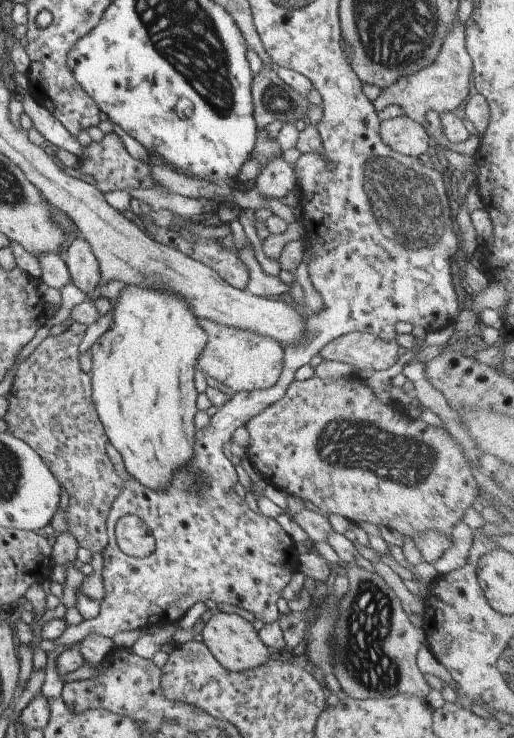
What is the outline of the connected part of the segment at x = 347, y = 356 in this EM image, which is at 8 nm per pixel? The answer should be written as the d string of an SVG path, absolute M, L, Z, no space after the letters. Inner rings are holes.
M353 331L334 338L318 352L325 360L336 360L363 370L387 370L397 362L402 350L394 340Z

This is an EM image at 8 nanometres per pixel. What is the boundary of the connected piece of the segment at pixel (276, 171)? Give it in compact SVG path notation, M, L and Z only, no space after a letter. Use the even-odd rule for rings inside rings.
M281 157L267 164L267 171L262 171L254 180L253 188L260 199L278 199L291 192L296 186L296 178L292 167L283 165Z

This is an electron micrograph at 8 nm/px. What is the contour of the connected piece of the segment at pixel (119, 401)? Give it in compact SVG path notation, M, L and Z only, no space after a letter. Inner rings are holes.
M126 285L121 291L113 310L113 322L89 347L92 365L90 391L92 403L109 444L119 452L125 470L141 486L161 491L172 477L194 454L196 426L193 419L198 411L193 384L197 370L197 355L206 344L198 318L190 310L186 299L165 291L162 287Z

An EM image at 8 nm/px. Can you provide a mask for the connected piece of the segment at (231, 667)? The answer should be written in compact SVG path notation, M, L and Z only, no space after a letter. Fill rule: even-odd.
M215 613L207 618L202 631L202 643L209 649L217 664L226 672L246 671L262 665L269 656L269 650L261 642L250 622L237 614Z

